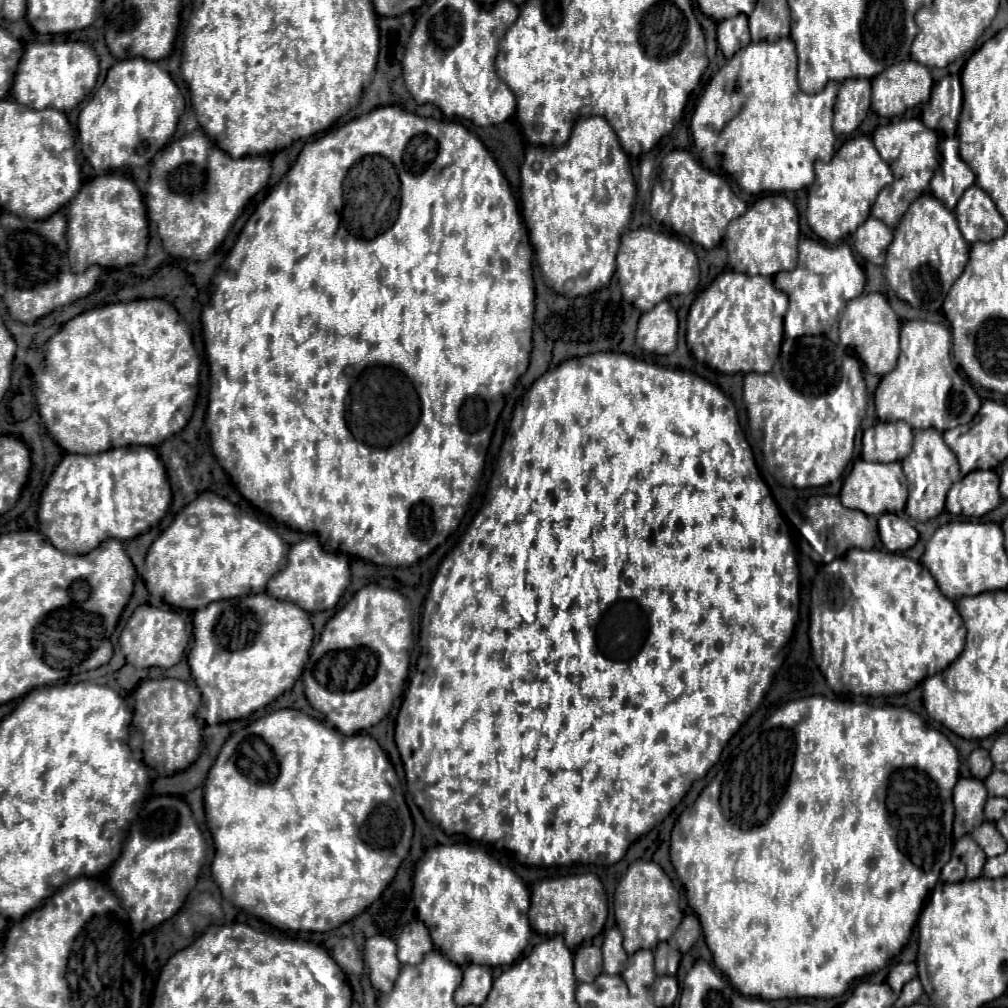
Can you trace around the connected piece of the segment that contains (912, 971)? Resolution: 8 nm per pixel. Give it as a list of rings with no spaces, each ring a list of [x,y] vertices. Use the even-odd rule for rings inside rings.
[[[910,962],[910,964],[896,964],[892,970],[890,970],[890,974],[888,974],[888,984],[890,984],[890,988],[898,994],[900,990],[902,990],[902,986],[908,982],[908,980],[912,980],[912,978],[916,978],[916,964],[914,962]]]

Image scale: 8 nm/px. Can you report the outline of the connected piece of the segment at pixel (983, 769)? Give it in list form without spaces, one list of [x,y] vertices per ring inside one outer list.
[[[976,748],[976,750],[970,754],[970,758],[968,758],[968,768],[970,768],[970,772],[972,772],[974,778],[984,780],[984,778],[992,772],[992,760],[990,760],[990,756],[988,756],[988,750]]]

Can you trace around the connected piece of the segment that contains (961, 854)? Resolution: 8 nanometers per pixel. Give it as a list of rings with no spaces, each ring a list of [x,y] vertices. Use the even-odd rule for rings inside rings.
[[[962,836],[954,844],[954,854],[966,864],[968,878],[978,878],[980,876],[982,866],[986,862],[986,856],[984,856],[982,848],[972,840],[972,836]]]

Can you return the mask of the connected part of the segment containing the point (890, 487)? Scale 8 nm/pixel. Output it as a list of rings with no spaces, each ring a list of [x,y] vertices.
[[[856,460],[852,466],[852,472],[844,478],[844,486],[840,490],[840,502],[846,508],[860,510],[868,516],[884,514],[884,512],[904,512],[906,498],[908,498],[908,486],[902,480],[906,478],[902,472],[900,462],[890,462],[890,464],[874,464],[866,460]]]

